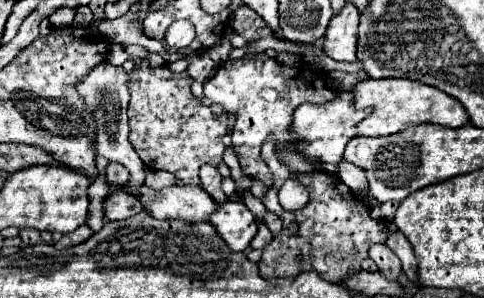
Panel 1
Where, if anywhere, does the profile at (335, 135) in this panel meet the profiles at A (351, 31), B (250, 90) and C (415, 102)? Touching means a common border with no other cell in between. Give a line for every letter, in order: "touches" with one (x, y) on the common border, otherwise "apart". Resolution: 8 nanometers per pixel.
A: apart
B: touches (304, 103)
C: touches (359, 108)

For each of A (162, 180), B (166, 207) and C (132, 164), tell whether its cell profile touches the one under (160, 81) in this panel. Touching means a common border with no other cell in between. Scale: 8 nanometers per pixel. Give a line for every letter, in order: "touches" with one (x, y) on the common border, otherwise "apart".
A: touches (165, 171)
B: touches (187, 184)
C: touches (128, 125)

